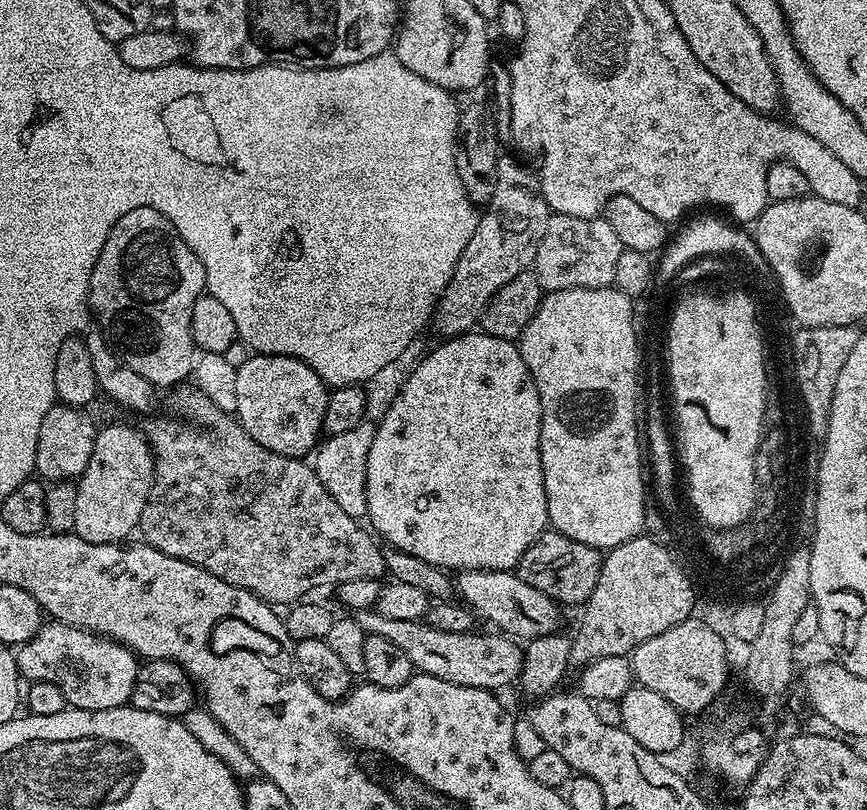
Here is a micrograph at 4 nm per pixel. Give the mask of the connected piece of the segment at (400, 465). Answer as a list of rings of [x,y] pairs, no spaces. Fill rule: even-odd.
[[[473,330],[465,332],[458,336],[445,339],[444,344],[440,344],[412,373],[408,376],[408,381],[400,388],[400,393],[392,400],[392,405],[384,412],[384,417],[378,420],[376,424],[376,433],[374,434],[374,442],[370,444],[370,458],[366,458],[366,502],[368,503],[367,523],[370,525],[371,531],[385,545],[398,548],[406,552],[414,558],[422,558],[422,562],[430,562],[430,566],[435,568],[443,568],[445,570],[502,570],[507,572],[515,569],[519,565],[522,554],[526,554],[529,548],[537,538],[544,533],[549,527],[548,522],[548,503],[546,502],[546,486],[544,485],[544,475],[542,474],[542,454],[540,453],[540,435],[542,434],[542,402],[538,398],[538,386],[534,382],[534,378],[530,374],[530,370],[526,366],[526,362],[522,362],[522,354],[519,347],[511,340],[503,340],[497,336],[490,335],[489,332],[483,330]]]

